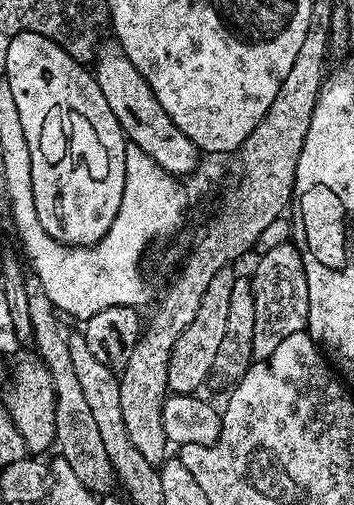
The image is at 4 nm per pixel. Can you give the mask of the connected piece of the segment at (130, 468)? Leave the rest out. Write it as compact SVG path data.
M69 333L69 356L73 369L76 373L76 380L84 392L84 398L91 407L92 418L101 432L101 441L104 442L104 450L109 456L111 469L117 474L119 481L128 488L150 488L158 483L158 475L155 465L150 464L144 454L132 444L128 438L127 426L124 424L123 411L120 407L120 388L117 373L102 362L92 357L92 350L88 349L87 340L83 333Z

